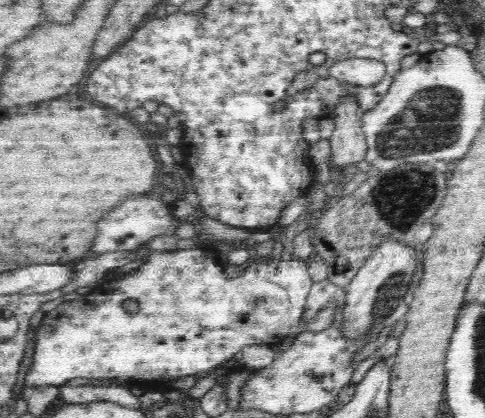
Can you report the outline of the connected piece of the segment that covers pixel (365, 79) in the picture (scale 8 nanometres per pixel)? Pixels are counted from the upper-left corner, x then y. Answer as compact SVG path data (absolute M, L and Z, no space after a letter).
M364 57L338 62L329 69L328 74L340 82L371 88L381 82L385 69L382 62Z

